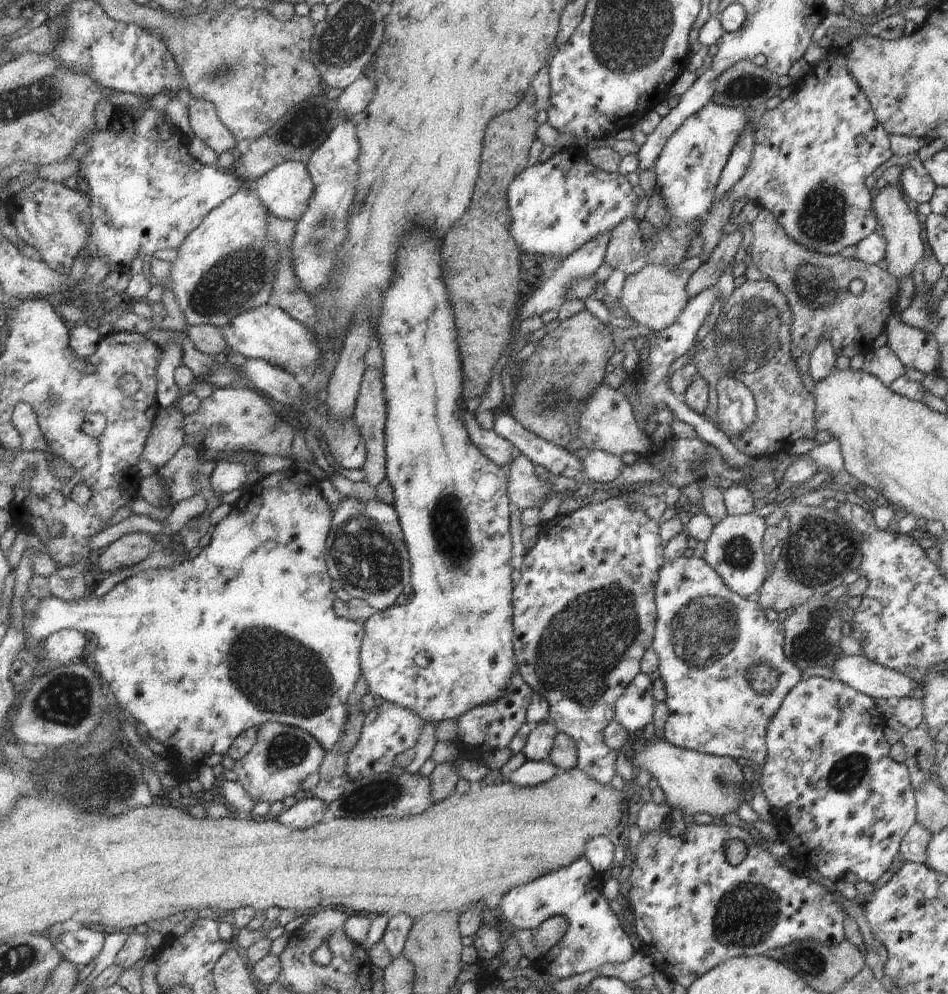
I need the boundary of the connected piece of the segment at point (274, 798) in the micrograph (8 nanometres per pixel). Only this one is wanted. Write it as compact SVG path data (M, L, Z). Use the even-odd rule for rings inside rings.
M266 723L258 728L257 743L249 754L241 760L235 762L232 771L237 774L237 783L249 794L249 797L254 803L259 801L268 802L272 805L274 802L279 802L295 796L303 786L303 782L315 774L319 773L322 768L323 762L326 759L325 749L322 745L305 730L300 727L289 727L278 723Z

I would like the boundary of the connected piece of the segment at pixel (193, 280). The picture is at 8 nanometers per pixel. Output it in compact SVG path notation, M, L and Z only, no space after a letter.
M254 185L242 188L212 211L178 249L170 290L187 326L225 327L237 316L267 304L280 263L280 251L270 242L270 214Z

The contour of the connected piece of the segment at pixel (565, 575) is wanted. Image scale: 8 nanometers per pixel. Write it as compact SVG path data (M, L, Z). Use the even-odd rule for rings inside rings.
M623 493L621 495L615 496L614 498L610 498L599 504L587 504L584 507L579 508L575 512L569 515L556 515L553 519L547 521L540 525L540 531L538 534L538 541L535 546L529 549L524 556L523 564L520 568L521 580L519 584L515 588L515 593L513 596L514 600L514 652L517 658L518 670L520 674L523 676L523 679L534 689L534 693L538 693L540 696L543 696L547 703L550 705L550 722L558 729L558 733L567 734L575 743L576 750L578 755L578 768L582 769L589 777L594 778L595 781L599 782L603 786L611 785L611 780L617 776L617 768L615 768L615 764L617 764L617 757L619 756L619 752L611 749L607 746L604 736L604 732L610 726L611 722L614 720L614 709L615 704L618 703L621 696L627 691L627 688L635 681L635 678L642 673L641 671L641 662L645 657L645 652L648 649L652 649L654 644L654 637L656 634L656 621L658 620L658 608L656 605L656 585L658 584L659 572L662 571L662 567L666 562L665 558L665 542L663 542L660 536L660 522L652 520L647 512L644 510L642 505L633 505L627 498L627 493Z

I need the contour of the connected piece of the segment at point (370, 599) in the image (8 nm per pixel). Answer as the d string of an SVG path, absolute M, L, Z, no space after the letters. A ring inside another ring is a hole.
M345 498L343 505L334 513L325 558L331 579L339 581L352 599L365 600L377 611L392 608L411 582L409 550L397 510L377 499Z

